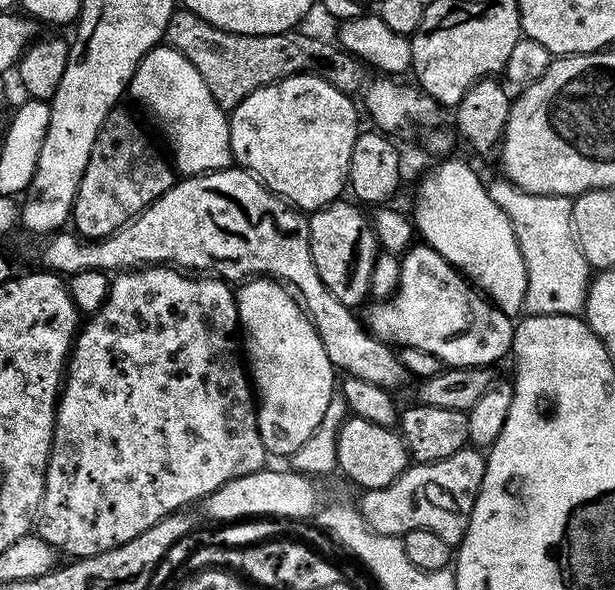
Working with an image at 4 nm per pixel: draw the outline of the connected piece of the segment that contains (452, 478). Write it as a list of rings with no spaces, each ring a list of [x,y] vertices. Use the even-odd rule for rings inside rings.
[[[469,446],[442,458],[442,462],[413,463],[390,486],[370,488],[359,493],[358,509],[373,532],[404,537],[410,530],[434,530],[438,538],[458,546],[470,526],[474,502],[486,474],[486,456],[479,447]]]

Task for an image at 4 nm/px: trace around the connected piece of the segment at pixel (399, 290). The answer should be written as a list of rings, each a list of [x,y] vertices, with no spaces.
[[[423,242],[413,243],[400,261],[400,282],[389,299],[373,303],[366,316],[366,324],[377,340],[400,348],[416,347],[420,351],[439,356],[445,366],[458,368],[483,368],[495,365],[495,360],[507,357],[512,350],[514,320],[485,298],[469,281],[465,274],[455,268],[438,251]]]

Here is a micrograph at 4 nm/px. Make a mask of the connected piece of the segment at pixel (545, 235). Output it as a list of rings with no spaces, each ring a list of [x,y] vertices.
[[[497,178],[493,183],[489,183],[487,187],[490,198],[509,216],[509,220],[513,224],[514,234],[516,235],[522,258],[525,260],[526,278],[528,281],[526,282],[523,311],[534,316],[574,316],[583,313],[584,303],[588,300],[588,286],[590,283],[590,275],[588,276],[588,272],[590,273],[590,265],[586,262],[586,258],[576,241],[576,232],[572,229],[572,200],[567,196],[543,196],[542,194],[527,192],[519,188],[517,184],[512,184],[503,178]]]

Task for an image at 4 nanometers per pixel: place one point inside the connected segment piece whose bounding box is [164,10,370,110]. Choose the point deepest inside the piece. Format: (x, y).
(233, 65)

